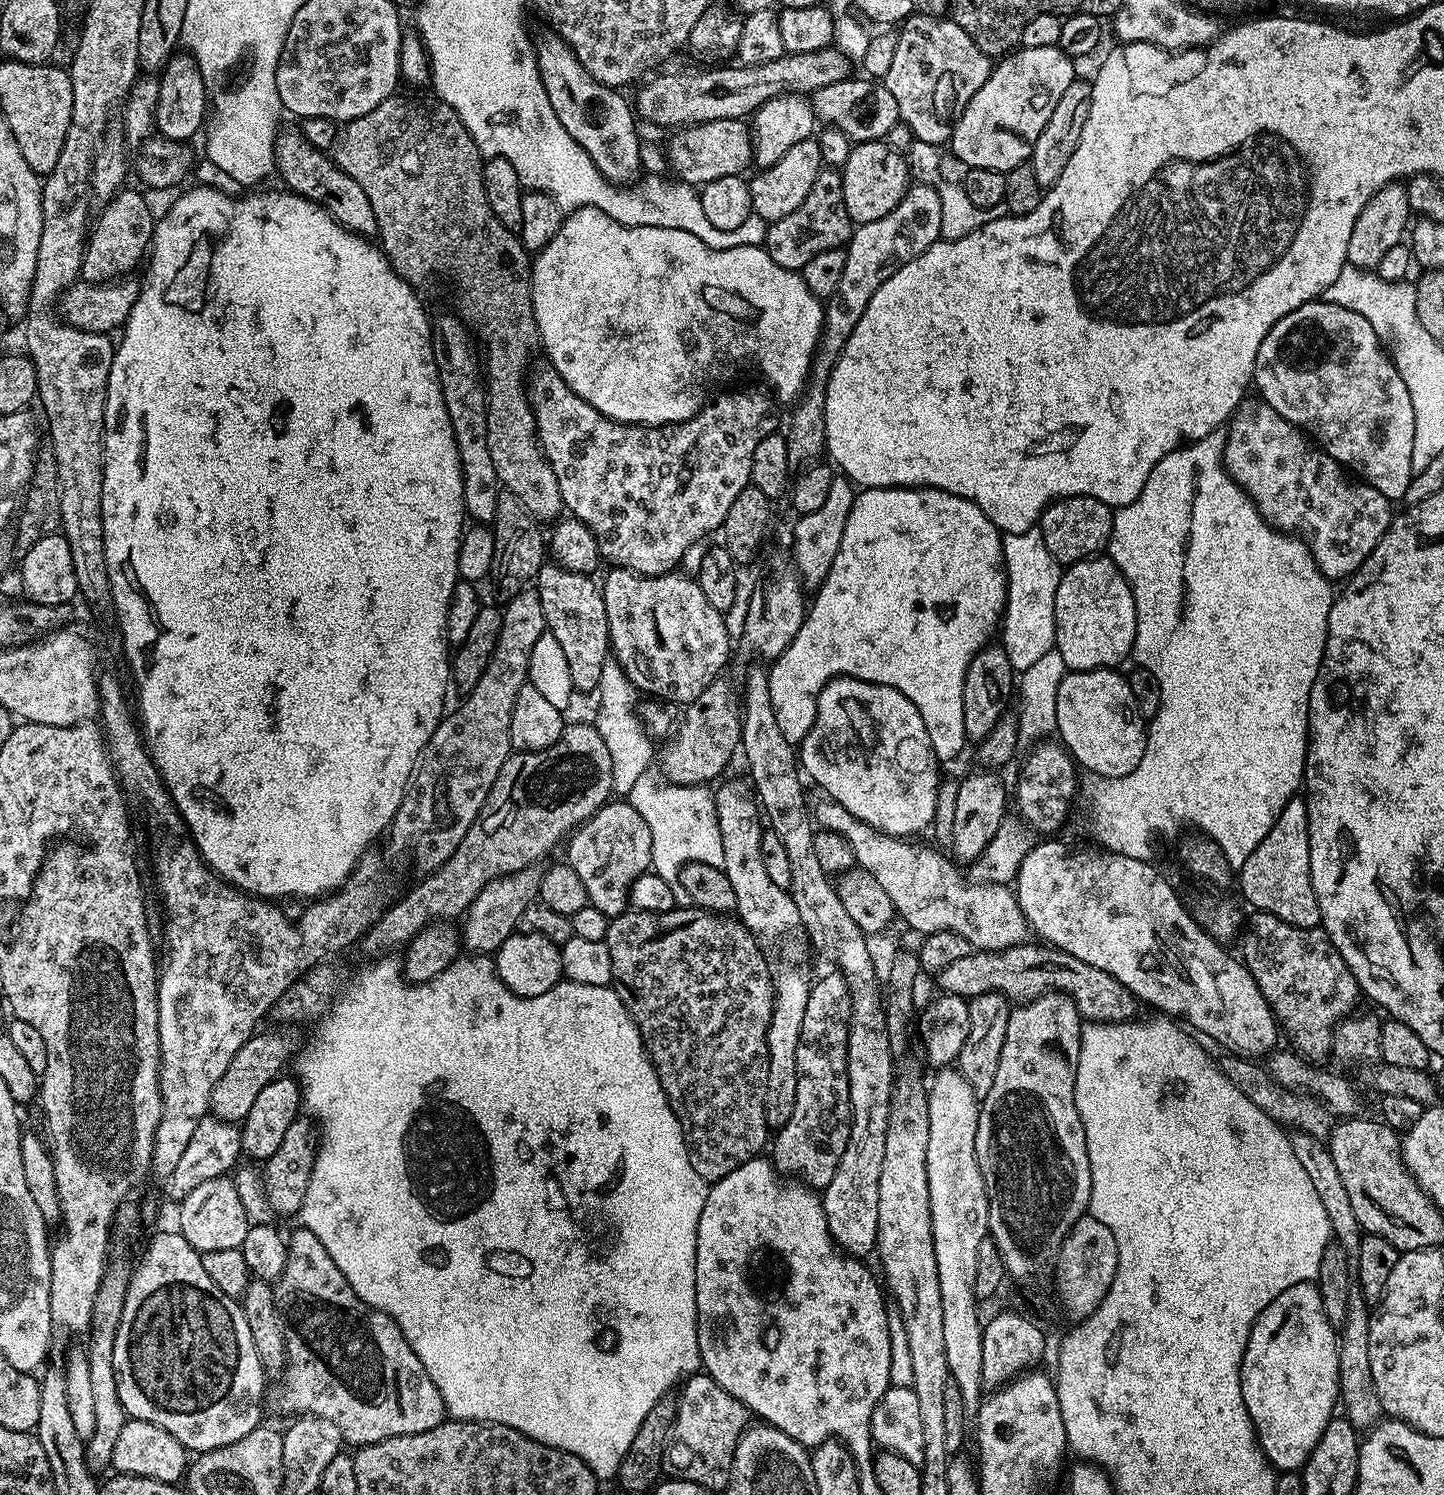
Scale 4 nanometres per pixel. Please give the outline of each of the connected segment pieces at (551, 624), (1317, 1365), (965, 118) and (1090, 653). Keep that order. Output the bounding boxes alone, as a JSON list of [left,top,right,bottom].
[[534,562,610,693],[1240,1282,1340,1473],[948,47,1076,174],[1055,554,1136,672]]

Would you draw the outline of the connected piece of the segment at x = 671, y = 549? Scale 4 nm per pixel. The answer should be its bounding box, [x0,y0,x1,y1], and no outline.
[534,370,768,576]

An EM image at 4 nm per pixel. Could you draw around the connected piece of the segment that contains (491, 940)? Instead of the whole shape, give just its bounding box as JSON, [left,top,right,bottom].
[463,866,541,954]

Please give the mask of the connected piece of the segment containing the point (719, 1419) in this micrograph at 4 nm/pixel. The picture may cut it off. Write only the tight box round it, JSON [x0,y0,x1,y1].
[672,1372,750,1474]

